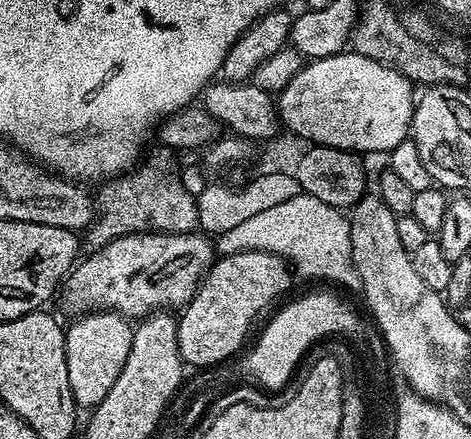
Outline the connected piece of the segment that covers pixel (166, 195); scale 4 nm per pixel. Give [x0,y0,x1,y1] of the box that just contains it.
[90,147,199,246]

